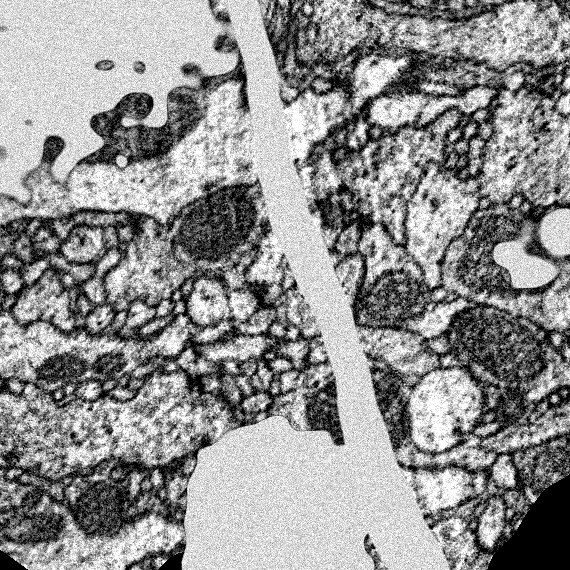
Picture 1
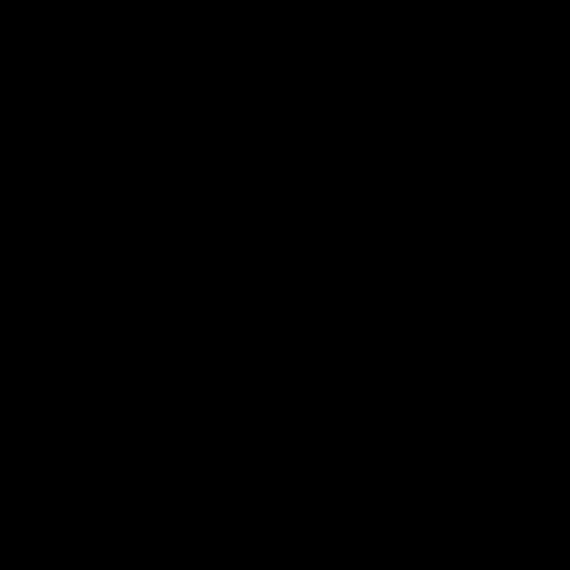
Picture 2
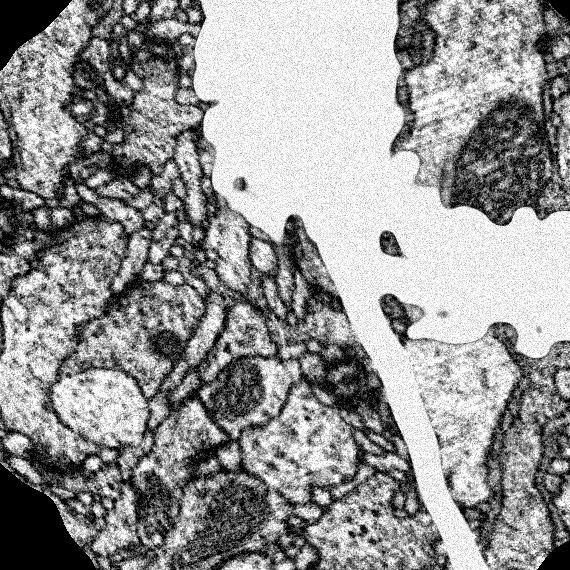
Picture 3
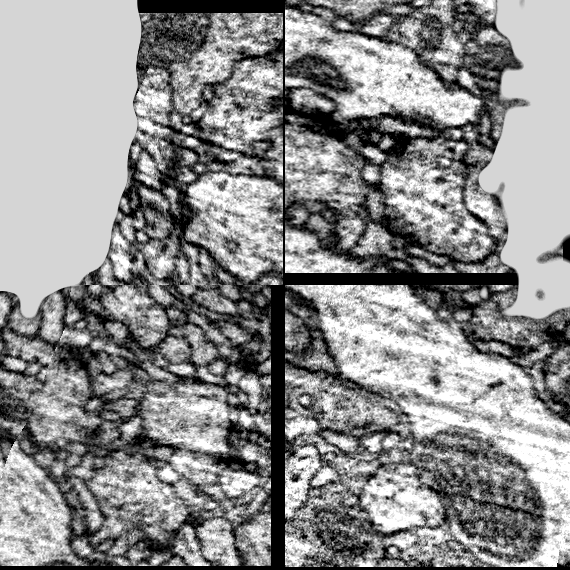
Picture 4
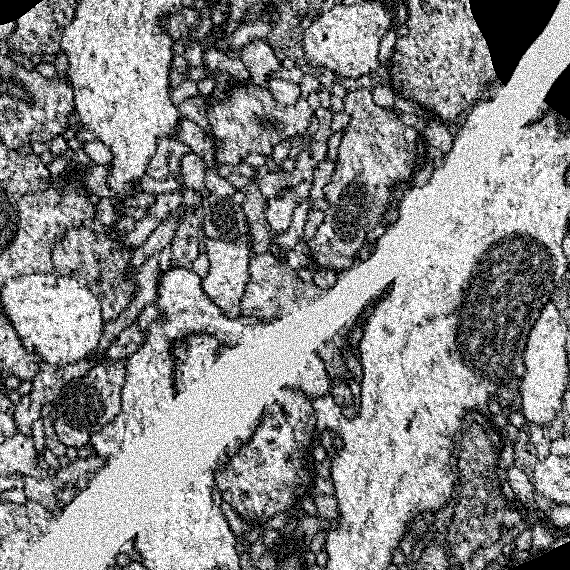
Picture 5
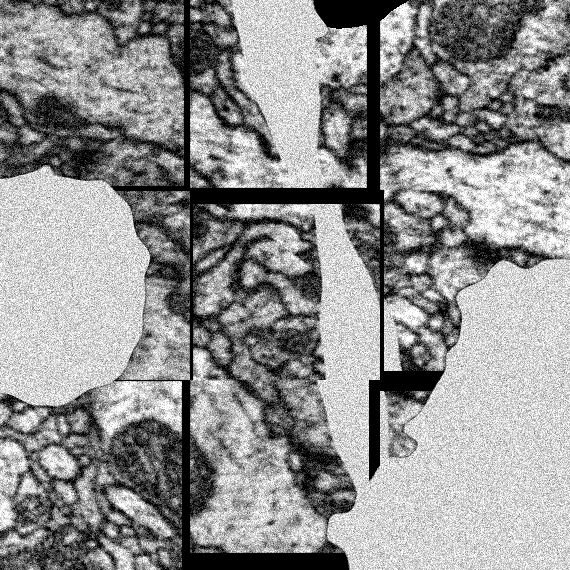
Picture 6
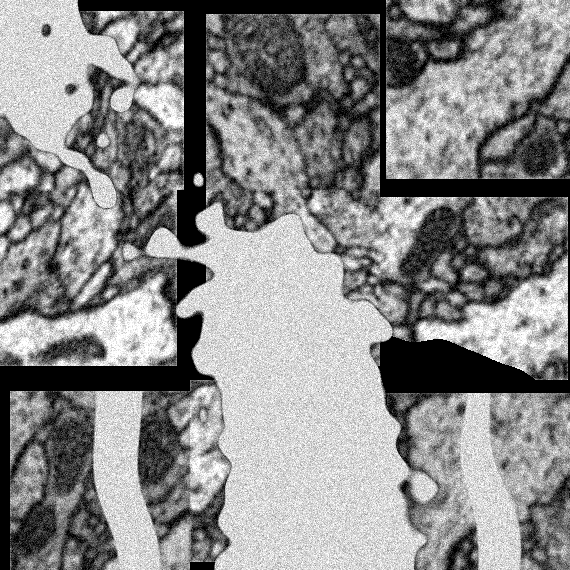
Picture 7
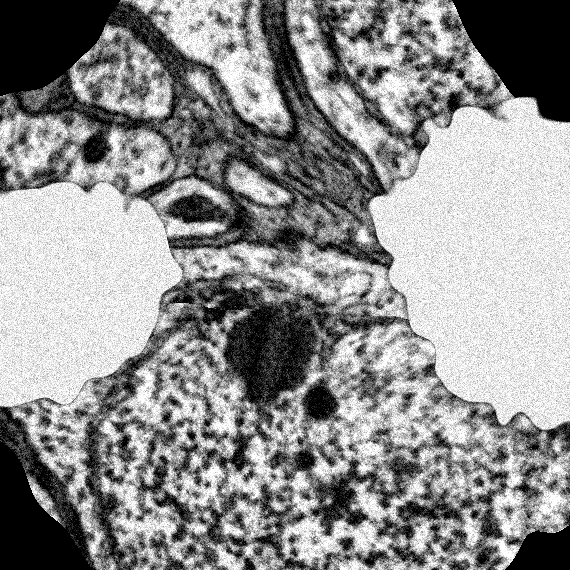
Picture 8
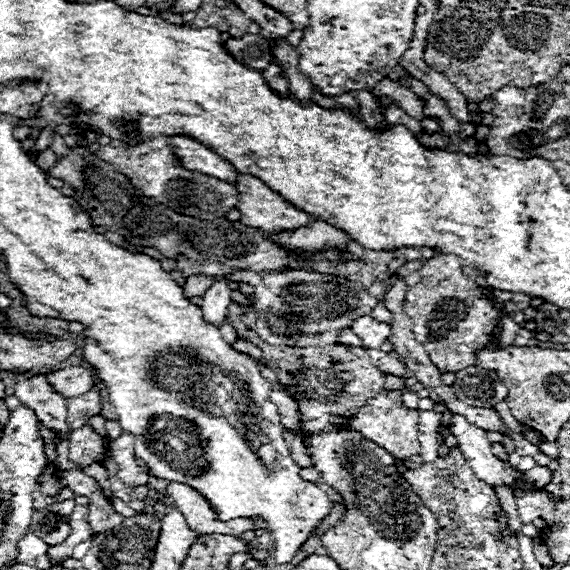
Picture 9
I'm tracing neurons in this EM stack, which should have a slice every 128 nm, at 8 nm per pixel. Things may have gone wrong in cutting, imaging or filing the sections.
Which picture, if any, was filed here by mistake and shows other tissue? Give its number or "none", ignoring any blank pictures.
8

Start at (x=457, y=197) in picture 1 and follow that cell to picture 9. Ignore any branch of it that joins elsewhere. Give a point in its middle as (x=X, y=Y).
(x=155, y=170)

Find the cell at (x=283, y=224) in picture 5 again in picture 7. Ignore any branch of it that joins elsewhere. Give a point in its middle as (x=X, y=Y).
(x=0, y=220)

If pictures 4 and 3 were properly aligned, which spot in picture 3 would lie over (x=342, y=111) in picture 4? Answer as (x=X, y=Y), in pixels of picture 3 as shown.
(x=295, y=568)

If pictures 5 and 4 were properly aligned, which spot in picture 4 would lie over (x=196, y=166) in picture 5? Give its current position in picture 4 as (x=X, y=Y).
(x=137, y=249)

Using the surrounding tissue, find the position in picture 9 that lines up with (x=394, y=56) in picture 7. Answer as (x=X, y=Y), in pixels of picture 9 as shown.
(x=249, y=47)

